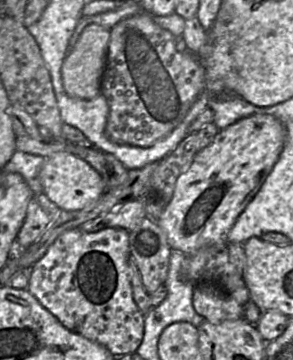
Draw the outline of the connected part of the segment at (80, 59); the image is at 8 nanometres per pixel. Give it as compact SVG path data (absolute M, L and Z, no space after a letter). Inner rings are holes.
M97 24L84 28L62 65L66 93L73 98L93 99L101 93L110 30Z

